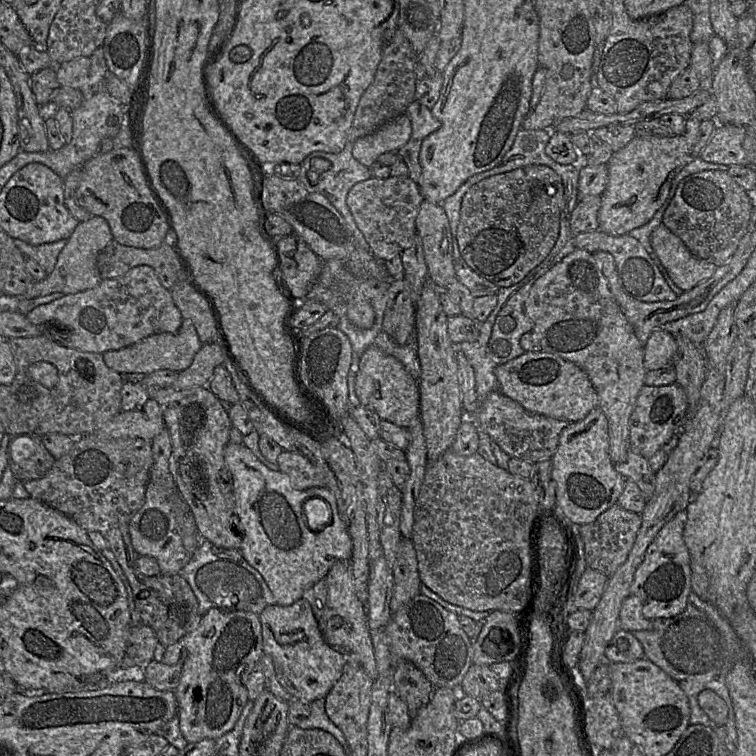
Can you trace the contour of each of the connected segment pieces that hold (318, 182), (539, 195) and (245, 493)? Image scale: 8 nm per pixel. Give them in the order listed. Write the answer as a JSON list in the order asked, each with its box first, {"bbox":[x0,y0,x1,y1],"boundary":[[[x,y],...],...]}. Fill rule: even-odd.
[{"bbox":[297,142,372,251],"boundary":[[[347,142],[344,149],[338,154],[325,152],[313,152],[300,163],[300,174],[297,181],[310,193],[318,193],[326,197],[330,203],[339,211],[345,219],[348,229],[351,231],[354,239],[360,248],[364,251],[371,251],[362,232],[357,227],[353,215],[347,205],[347,195],[354,185],[372,178],[369,167],[362,165],[352,156],[353,142]],[[314,158],[324,158],[330,162],[327,170],[323,168],[315,169],[313,167]]]},{"bbox":[456,165,564,288],"boundary":[[[528,165],[471,186],[462,198],[456,242],[467,266],[499,288],[520,282],[550,253],[564,211],[561,177],[546,165]]]},{"bbox":[223,443,352,606],"boundary":[[[228,443],[223,455],[232,478],[234,512],[243,532],[239,551],[246,562],[261,574],[273,594],[275,604],[280,606],[292,605],[302,599],[305,590],[319,580],[326,578],[329,570],[337,561],[350,561],[352,540],[348,527],[339,514],[336,498],[329,489],[314,487],[307,490],[297,490],[287,474],[270,470],[243,444]],[[313,498],[325,501],[332,512],[331,523],[319,532],[313,532],[308,527],[303,511],[304,502]]]}]

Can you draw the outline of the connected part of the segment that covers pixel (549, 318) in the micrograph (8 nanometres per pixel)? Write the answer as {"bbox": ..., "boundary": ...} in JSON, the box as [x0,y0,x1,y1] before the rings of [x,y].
{"bbox":[524,249,646,463],"boundary":[[[575,249],[532,285],[524,302],[524,312],[533,322],[532,334],[538,337],[541,351],[552,353],[574,363],[589,377],[598,397],[598,408],[605,414],[609,433],[609,454],[613,463],[623,462],[631,448],[629,418],[637,396],[644,385],[646,369],[643,346],[616,303],[599,263],[593,254]]]}

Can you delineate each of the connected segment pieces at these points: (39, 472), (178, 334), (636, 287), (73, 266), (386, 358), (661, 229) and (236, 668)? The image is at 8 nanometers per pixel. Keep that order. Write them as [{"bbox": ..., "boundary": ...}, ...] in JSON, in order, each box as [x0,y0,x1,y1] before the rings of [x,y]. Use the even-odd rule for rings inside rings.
[{"bbox":[8,434,55,482],"boundary":[[[22,434],[10,437],[8,468],[17,482],[26,482],[44,477],[52,468],[55,459],[43,444],[42,437]]]},{"bbox":[103,319,202,376],"boundary":[[[183,319],[178,331],[152,334],[119,350],[107,351],[103,353],[103,360],[110,369],[121,375],[138,374],[148,376],[148,374],[161,369],[180,372],[192,364],[195,354],[202,345],[191,320]]]},{"bbox":[599,234,678,302],"boundary":[[[628,234],[621,236],[604,235],[599,250],[612,254],[623,291],[642,302],[672,301],[678,296],[669,287],[662,273],[655,265],[644,246]]]},{"bbox":[23,216,113,299],"boundary":[[[100,216],[79,222],[58,255],[53,271],[42,281],[34,282],[23,298],[33,299],[55,292],[75,294],[96,287],[102,280],[97,266],[98,254],[113,240],[108,222]]]},{"bbox":[354,344,419,429],"boundary":[[[375,344],[361,355],[354,390],[359,405],[373,410],[381,420],[408,429],[419,418],[418,381],[410,376],[398,359],[386,354]]]},{"bbox":[650,223,717,292],"boundary":[[[662,223],[652,232],[650,242],[671,280],[684,292],[710,278],[717,269],[715,264],[692,255]]]},{"bbox":[162,608,263,743],"boundary":[[[213,608],[202,615],[200,624],[195,630],[177,643],[165,648],[162,663],[181,667],[174,694],[178,703],[179,728],[188,743],[203,739],[216,740],[233,729],[244,706],[249,701],[242,675],[246,670],[251,670],[257,665],[263,655],[261,623],[257,614],[221,612]]]}]

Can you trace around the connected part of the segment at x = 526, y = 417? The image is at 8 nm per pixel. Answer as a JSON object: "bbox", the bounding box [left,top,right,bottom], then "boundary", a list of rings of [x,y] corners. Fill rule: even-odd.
{"bbox":[466,390,569,464],"boundary":[[[500,390],[491,392],[474,414],[466,415],[466,419],[475,421],[478,428],[482,428],[510,458],[526,460],[533,464],[551,460],[557,449],[560,433],[569,423],[529,413],[516,401],[503,395]]]}

